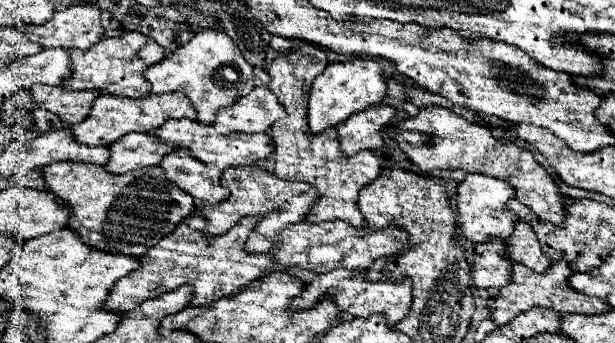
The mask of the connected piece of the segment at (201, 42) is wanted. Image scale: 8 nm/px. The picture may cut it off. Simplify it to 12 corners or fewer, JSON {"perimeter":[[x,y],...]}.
{"perimeter":[[199,30],[147,68],[153,94],[185,92],[197,120],[255,88],[227,34]]}

